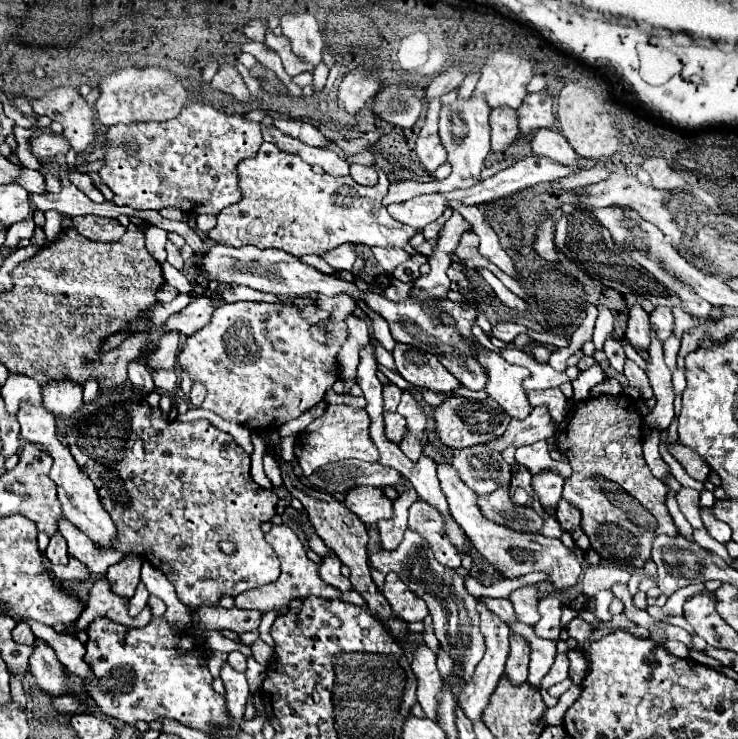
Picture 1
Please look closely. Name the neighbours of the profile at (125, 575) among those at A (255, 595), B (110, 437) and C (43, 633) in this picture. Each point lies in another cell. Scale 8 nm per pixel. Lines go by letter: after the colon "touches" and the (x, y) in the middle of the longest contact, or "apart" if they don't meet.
A: apart
B: touches (135, 553)
C: apart

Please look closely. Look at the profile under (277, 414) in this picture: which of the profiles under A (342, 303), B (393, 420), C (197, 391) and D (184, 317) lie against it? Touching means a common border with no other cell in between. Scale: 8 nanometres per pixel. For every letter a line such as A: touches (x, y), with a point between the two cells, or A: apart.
A: touches (328, 314)
B: apart
C: touches (205, 390)
D: touches (205, 325)

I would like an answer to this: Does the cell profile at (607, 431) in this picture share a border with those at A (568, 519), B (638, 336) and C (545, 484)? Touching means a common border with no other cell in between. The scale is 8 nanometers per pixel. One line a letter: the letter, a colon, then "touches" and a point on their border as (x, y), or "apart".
A: touches (580, 521)
B: apart
C: touches (562, 488)

